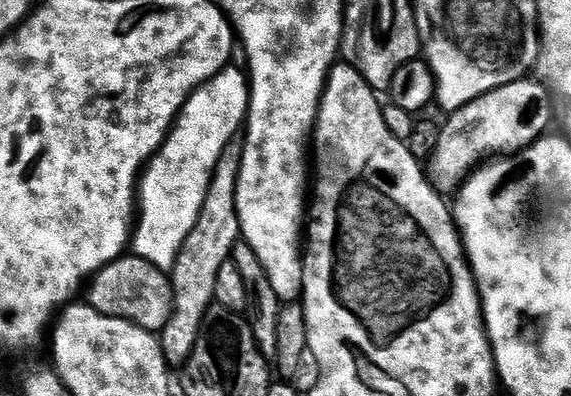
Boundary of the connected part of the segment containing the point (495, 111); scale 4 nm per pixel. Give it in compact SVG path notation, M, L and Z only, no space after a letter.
M533 80L507 83L448 114L449 122L441 125L439 147L427 165L427 176L438 193L452 194L484 159L518 153L548 130L545 128L553 121L554 94L544 80Z

